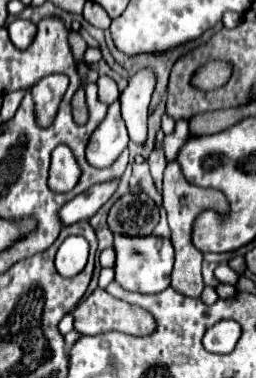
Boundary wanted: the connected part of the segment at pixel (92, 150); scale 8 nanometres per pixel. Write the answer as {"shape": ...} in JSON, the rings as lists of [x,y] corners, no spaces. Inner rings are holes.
{"shape":[[[116,101],[108,107],[104,121],[92,133],[86,145],[86,161],[92,167],[104,169],[118,159],[118,155],[126,149],[126,145],[128,145],[128,133],[120,117],[120,105]]]}

